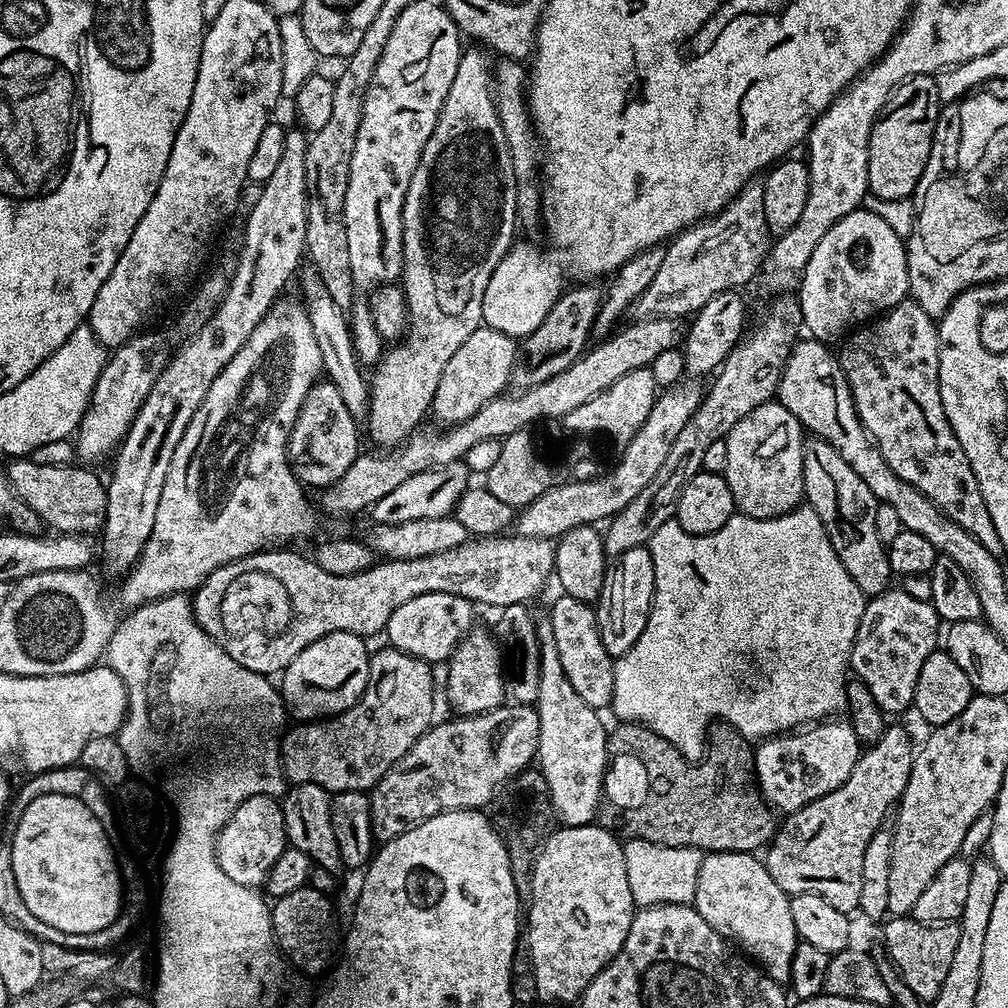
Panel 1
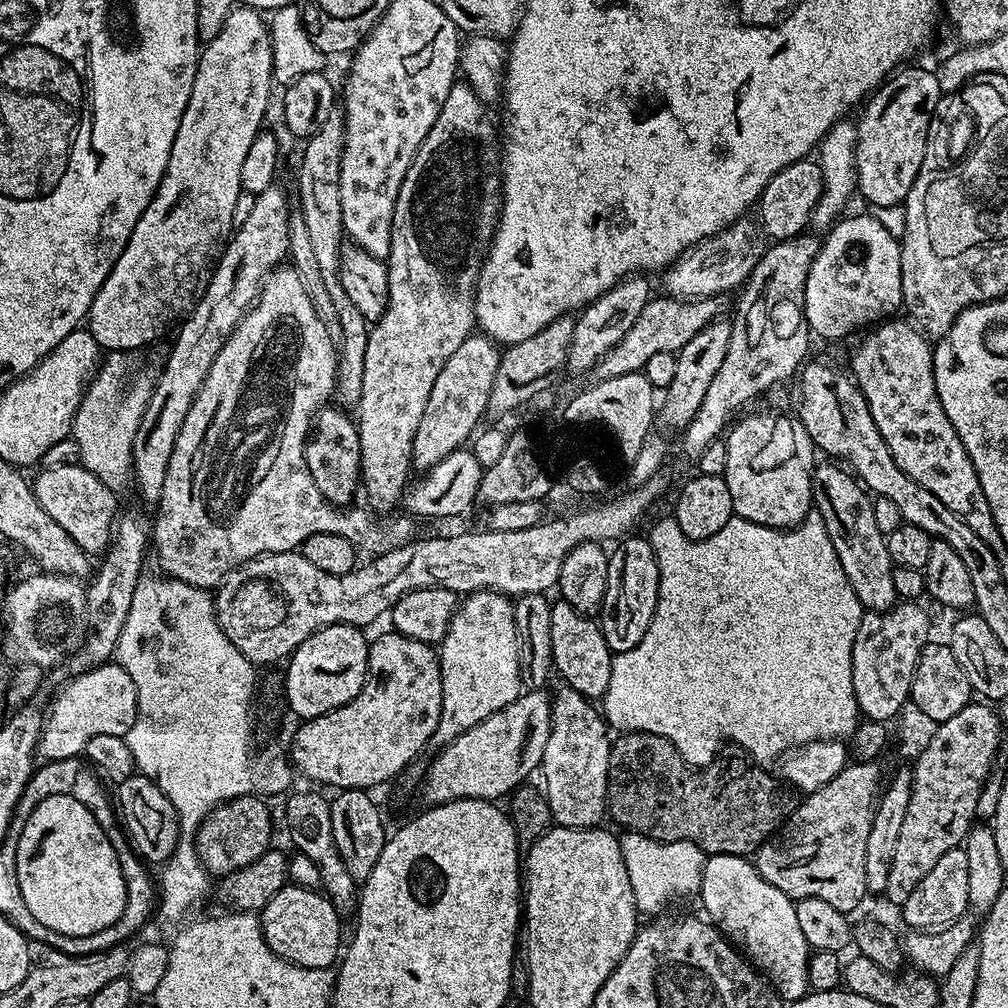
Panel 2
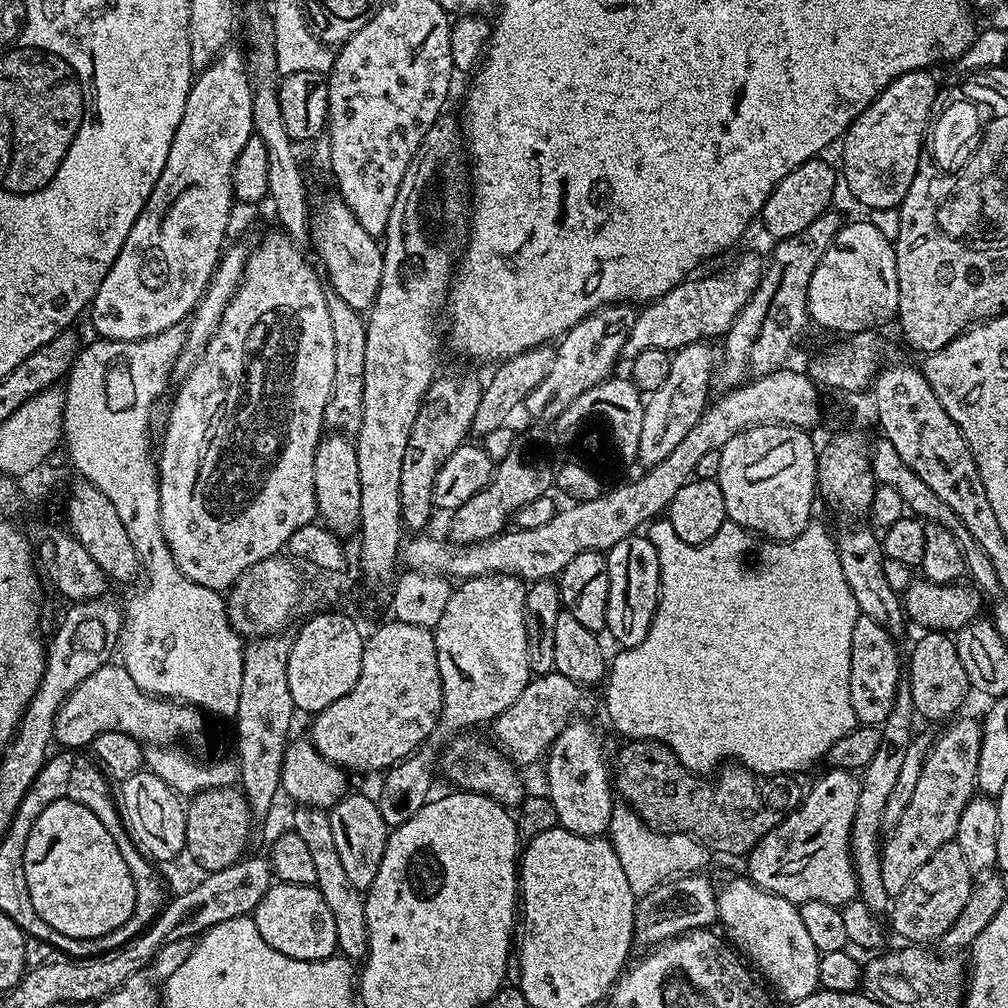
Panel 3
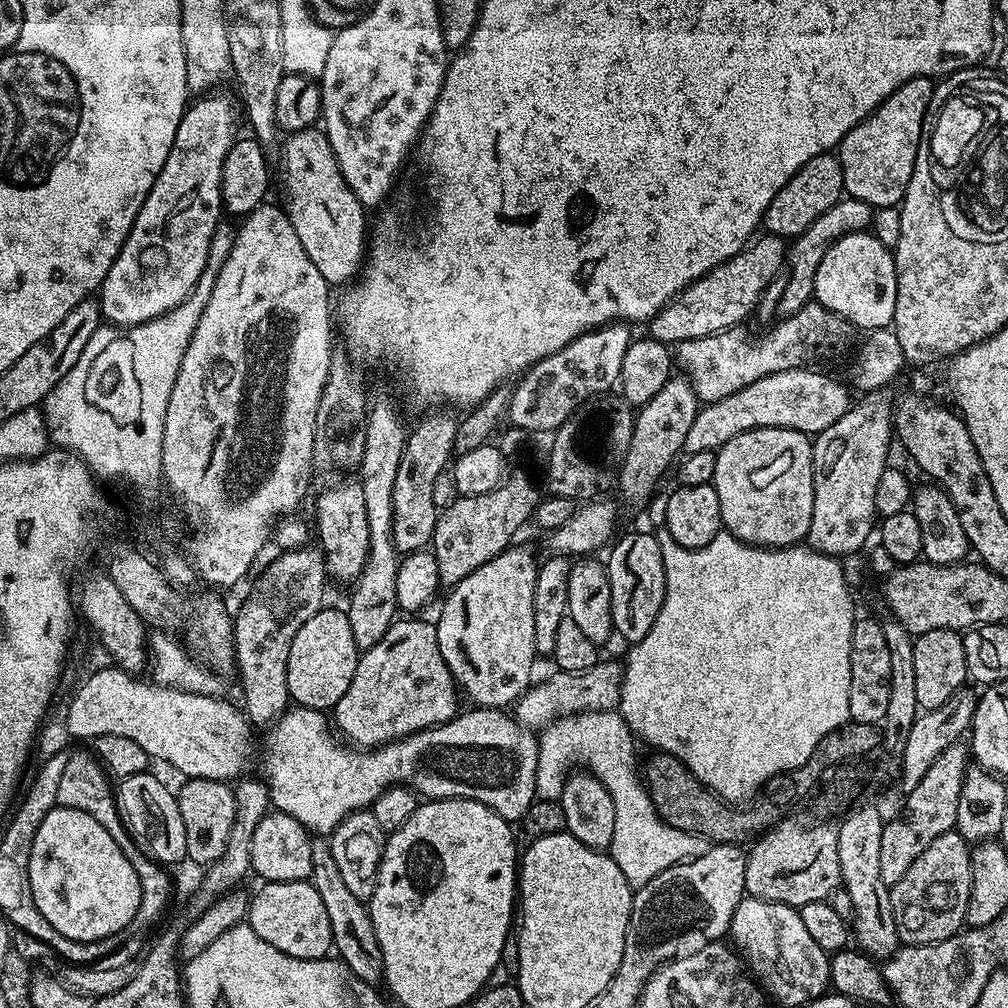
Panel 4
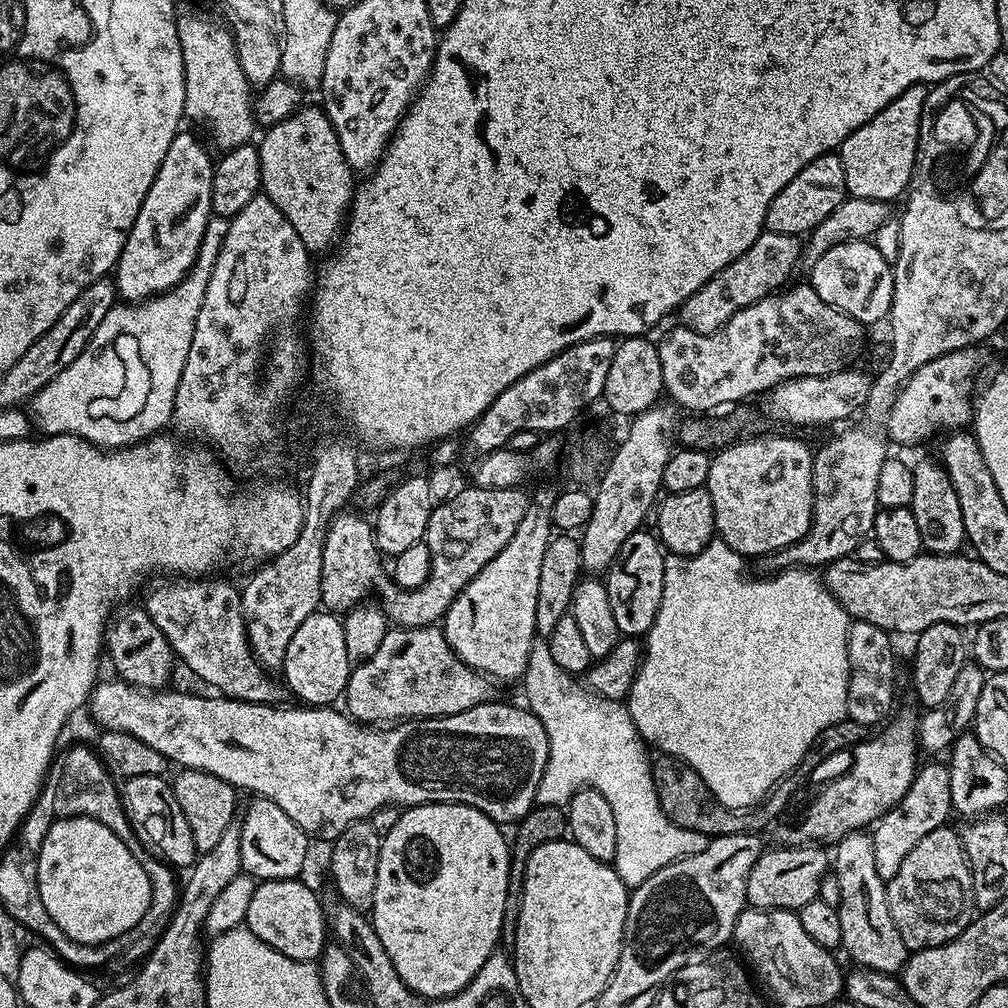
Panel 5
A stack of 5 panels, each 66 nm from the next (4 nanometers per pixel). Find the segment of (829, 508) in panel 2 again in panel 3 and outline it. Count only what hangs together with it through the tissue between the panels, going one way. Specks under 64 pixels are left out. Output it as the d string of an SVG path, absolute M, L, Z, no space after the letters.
M871 527L868 528L856 528L853 532L838 536L836 552L842 562L842 574L846 574L846 586L850 586L850 594L854 594L854 602L858 602L861 616L874 618L878 626L885 628L891 636L900 638L906 625L902 596L886 579L886 573L882 571L886 559L884 549L877 533Z

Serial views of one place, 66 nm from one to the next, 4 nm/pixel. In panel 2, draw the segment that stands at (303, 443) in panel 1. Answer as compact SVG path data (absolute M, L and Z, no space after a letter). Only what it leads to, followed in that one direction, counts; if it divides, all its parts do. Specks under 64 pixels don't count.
M325 406L316 413L308 443L304 445L306 466L324 495L324 499L337 506L353 503L352 495L358 492L360 475L360 433L347 411L336 406Z

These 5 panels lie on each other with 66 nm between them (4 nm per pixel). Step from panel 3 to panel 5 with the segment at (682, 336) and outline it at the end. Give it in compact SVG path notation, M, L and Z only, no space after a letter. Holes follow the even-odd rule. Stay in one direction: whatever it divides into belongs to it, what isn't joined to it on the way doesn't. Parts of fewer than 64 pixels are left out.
M767 230L734 262L730 262L710 282L706 282L690 298L686 298L678 309L679 323L696 332L718 330L738 310L758 302L764 296L783 289L789 283L792 271L802 260L802 244L790 234L778 234ZM785 283L785 284L784 284Z

